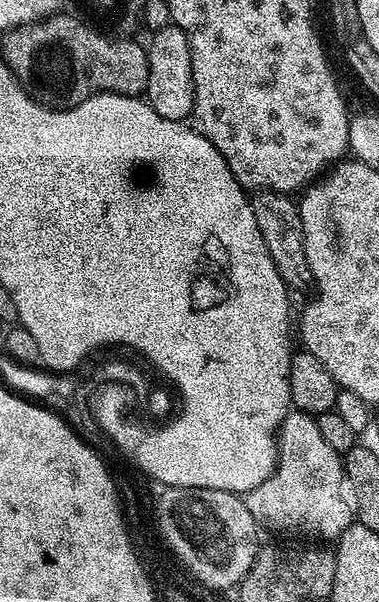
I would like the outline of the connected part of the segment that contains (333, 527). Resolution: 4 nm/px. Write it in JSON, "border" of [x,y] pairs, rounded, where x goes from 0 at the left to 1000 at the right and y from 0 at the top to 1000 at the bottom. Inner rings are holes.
{"border":[[[770,679],[747,694],[731,716],[731,759],[726,782],[678,811],[652,816],[646,832],[657,850],[686,875],[707,874],[736,887],[792,887],[799,894],[873,894],[892,897],[910,877],[939,872],[947,839],[942,817],[931,817],[931,797],[921,797],[908,762],[847,724],[831,694]]]}

